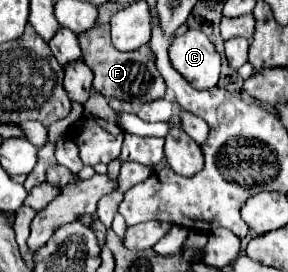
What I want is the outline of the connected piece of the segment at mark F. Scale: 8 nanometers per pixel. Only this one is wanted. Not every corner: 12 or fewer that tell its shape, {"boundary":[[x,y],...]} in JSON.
{"boundary":[[109,24],[79,36],[93,90],[133,104],[165,96],[149,46],[119,52]]}

